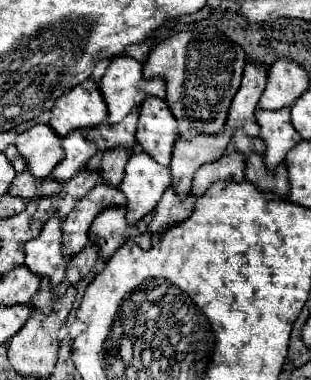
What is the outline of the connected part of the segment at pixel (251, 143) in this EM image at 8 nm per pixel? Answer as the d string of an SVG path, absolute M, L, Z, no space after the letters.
M237 129L231 137L231 143L229 143L227 151L241 151L245 155L251 153L251 151L263 153L265 151L265 141L261 137L249 137L249 135L245 135L243 129Z

